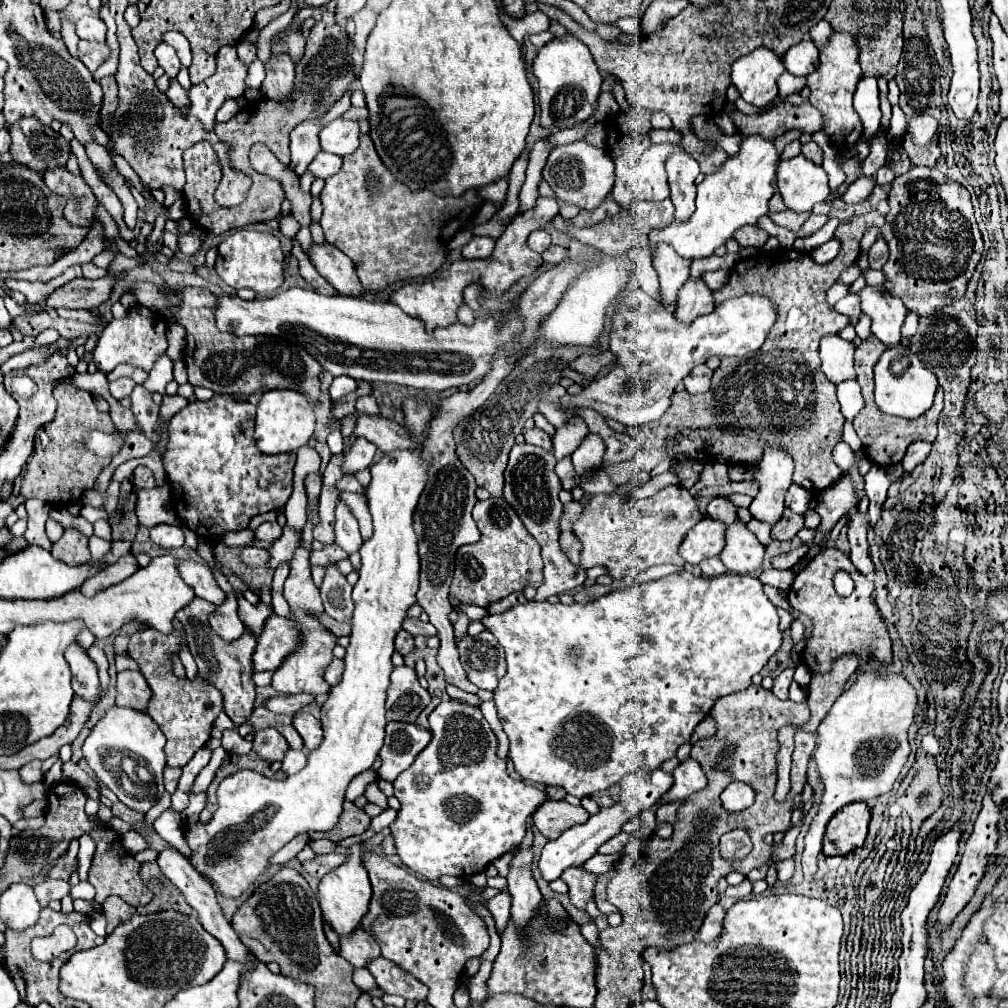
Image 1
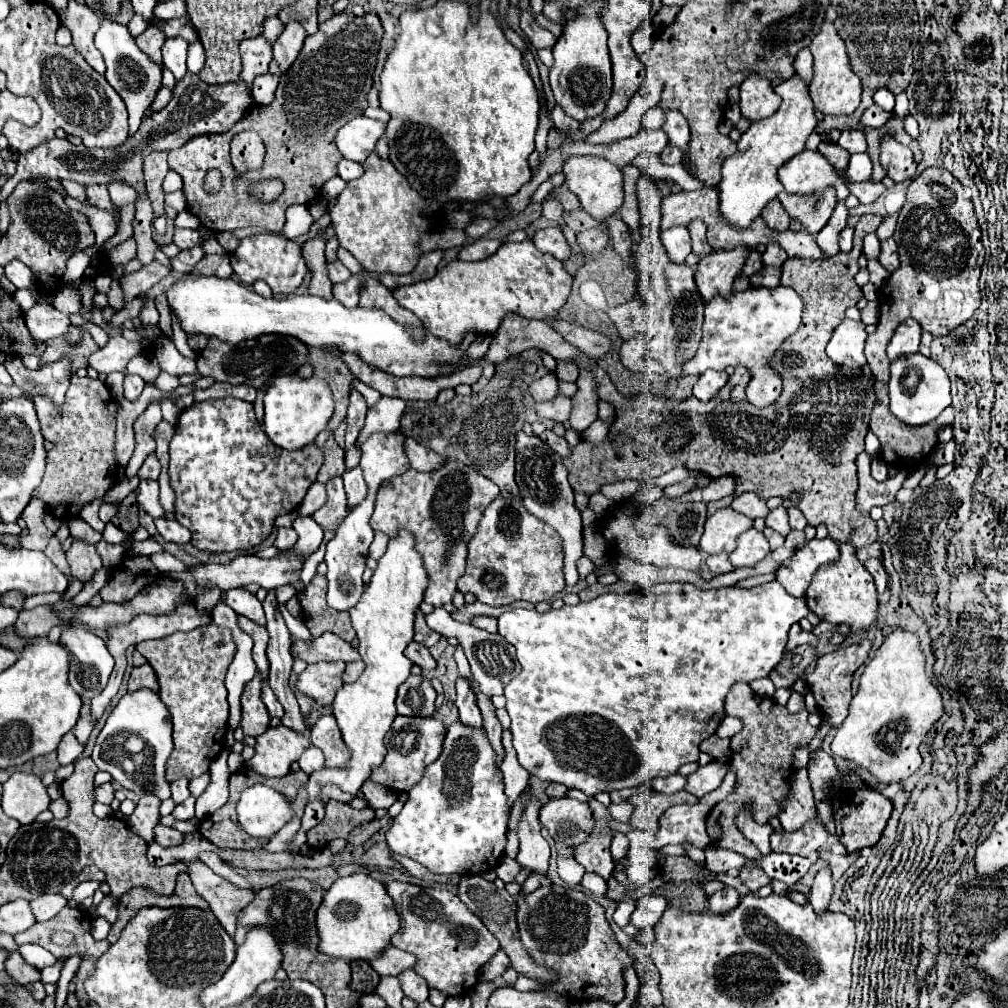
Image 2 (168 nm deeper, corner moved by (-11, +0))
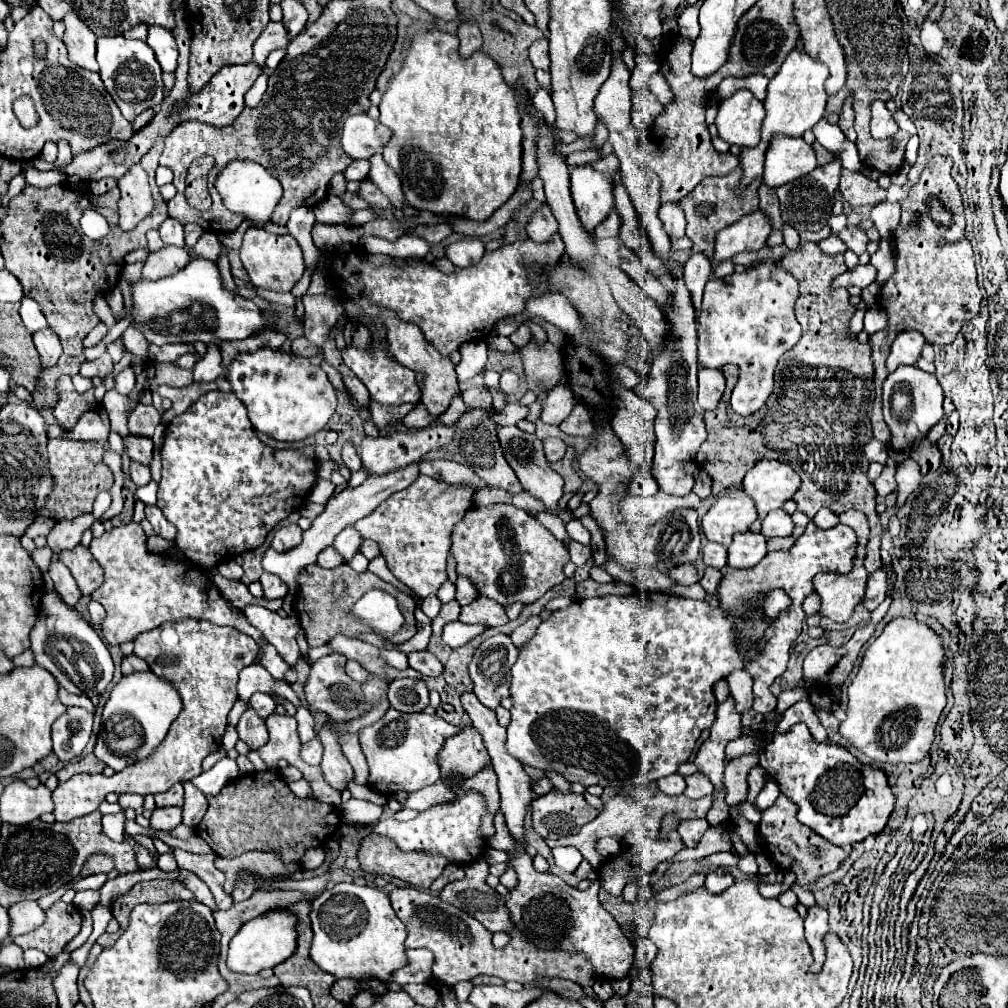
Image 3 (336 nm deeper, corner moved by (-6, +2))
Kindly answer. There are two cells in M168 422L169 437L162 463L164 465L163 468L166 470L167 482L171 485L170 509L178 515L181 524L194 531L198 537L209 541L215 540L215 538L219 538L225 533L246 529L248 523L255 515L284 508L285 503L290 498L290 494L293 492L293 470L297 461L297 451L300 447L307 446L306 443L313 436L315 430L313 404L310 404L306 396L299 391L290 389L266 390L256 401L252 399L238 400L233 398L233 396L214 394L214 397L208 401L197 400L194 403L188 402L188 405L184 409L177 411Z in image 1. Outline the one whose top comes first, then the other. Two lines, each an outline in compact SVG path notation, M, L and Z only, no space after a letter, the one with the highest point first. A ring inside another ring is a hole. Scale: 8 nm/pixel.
M290 389L266 390L259 399L256 399L255 404L257 411L253 438L261 453L278 455L297 452L300 447L307 446L306 443L315 430L315 414L313 404L310 404L306 396Z
M214 394L212 399L208 401L194 401L189 403L177 411L172 418L169 419L168 426L168 443L165 446L165 453L163 454L162 463L166 470L167 482L171 485L171 494L169 499L170 509L175 511L178 515L181 524L188 527L198 535L198 537L205 540L215 540L225 533L232 531L244 530L248 527L248 523L255 515L270 512L272 510L282 509L290 498L293 492L293 470L297 461L297 452L282 453L278 455L265 455L259 451L255 439L253 438L253 431L255 428L255 417L257 407L255 401L252 399L238 400L233 396L224 396Z

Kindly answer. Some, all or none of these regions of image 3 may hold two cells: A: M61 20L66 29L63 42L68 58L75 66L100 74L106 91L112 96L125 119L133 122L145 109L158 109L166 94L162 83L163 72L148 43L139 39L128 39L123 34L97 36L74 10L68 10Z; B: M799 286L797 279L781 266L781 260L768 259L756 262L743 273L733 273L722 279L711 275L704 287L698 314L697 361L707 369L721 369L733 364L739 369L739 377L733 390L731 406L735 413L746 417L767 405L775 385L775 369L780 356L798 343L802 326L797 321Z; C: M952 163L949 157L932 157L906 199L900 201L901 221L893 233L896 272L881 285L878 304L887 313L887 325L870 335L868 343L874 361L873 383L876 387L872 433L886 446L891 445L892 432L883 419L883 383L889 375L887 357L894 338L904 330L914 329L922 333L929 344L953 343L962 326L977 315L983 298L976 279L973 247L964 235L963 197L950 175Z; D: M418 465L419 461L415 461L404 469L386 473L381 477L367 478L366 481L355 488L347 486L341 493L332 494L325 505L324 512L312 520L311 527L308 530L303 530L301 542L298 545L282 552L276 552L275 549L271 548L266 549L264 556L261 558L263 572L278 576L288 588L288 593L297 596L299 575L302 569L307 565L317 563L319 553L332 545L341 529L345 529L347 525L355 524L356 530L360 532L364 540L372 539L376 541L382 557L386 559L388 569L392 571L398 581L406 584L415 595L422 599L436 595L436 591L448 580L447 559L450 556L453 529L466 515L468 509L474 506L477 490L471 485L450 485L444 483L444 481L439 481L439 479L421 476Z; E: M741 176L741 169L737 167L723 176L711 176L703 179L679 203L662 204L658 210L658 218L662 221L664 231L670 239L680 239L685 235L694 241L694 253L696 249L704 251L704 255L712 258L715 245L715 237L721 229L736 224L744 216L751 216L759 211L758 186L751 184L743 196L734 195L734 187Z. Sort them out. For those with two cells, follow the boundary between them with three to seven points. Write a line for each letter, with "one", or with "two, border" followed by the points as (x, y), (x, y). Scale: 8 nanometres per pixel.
A: two, border (97, 36), (95, 38), (97, 72)
B: one
C: one
D: two, border (420, 475), (403, 489), (393, 492), (384, 498), (355, 524)
E: two, border (679, 203), (678, 205), (684, 214), (686, 222), (684, 227), (685, 234)

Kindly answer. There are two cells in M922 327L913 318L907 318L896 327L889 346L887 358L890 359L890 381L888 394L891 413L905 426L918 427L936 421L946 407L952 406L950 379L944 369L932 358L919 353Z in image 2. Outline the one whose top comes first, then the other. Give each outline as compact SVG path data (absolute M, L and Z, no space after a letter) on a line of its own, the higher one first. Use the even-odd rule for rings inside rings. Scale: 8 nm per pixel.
M907 318L904 323L896 327L889 346L887 346L887 358L890 362L896 359L907 358L919 352L922 327L913 318Z
M917 352L907 358L896 359L890 365L888 384L891 413L905 426L918 427L936 421L946 407L952 406L950 379L932 358Z

